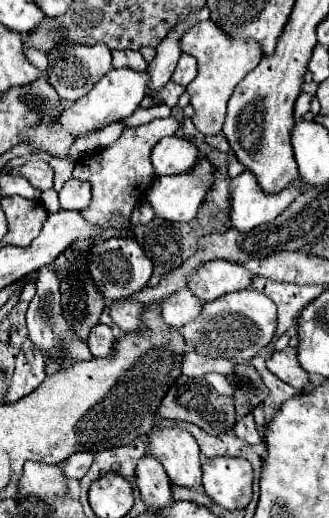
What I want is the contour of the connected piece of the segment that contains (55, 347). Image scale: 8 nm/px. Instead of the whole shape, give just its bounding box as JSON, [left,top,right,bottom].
[26,266,92,360]

